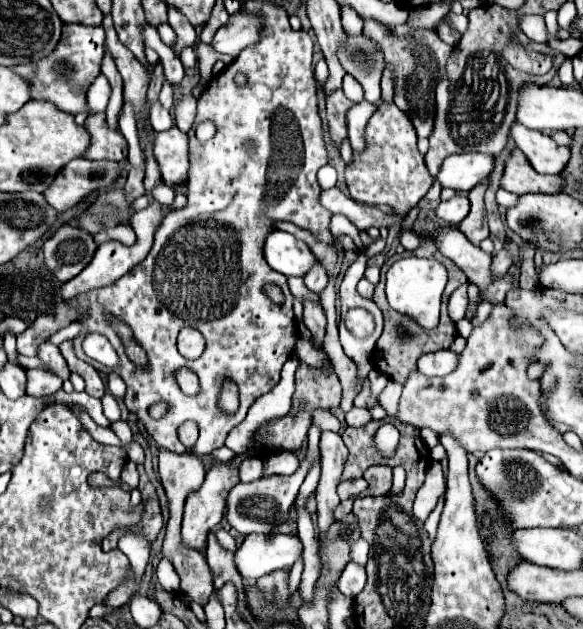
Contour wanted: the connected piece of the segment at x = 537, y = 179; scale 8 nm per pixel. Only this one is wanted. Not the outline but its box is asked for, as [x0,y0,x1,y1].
[500,148,562,194]

